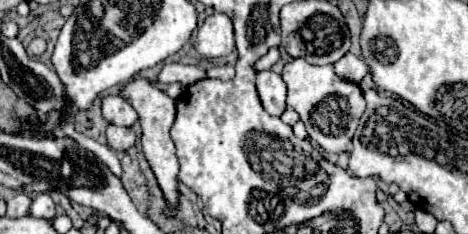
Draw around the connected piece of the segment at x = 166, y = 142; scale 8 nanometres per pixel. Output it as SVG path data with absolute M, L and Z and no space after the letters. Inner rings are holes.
M137 77L133 79L129 85L125 85L119 93L139 115L139 121L141 121L141 129L143 129L143 137L141 137L141 143L143 143L143 153L145 153L145 159L149 161L155 177L157 177L157 183L159 187L163 189L165 193L165 199L175 205L177 203L177 171L179 171L179 163L177 163L177 157L175 157L175 145L169 137L169 131L173 127L173 119L175 119L175 101L165 93L161 91L153 81L145 79L145 77Z

